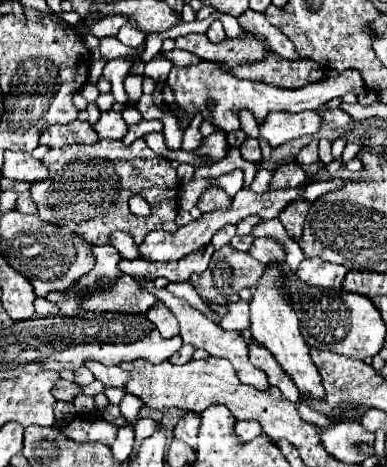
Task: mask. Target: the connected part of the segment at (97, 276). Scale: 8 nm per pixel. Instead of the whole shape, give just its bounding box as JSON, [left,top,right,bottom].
[45,245,123,315]

